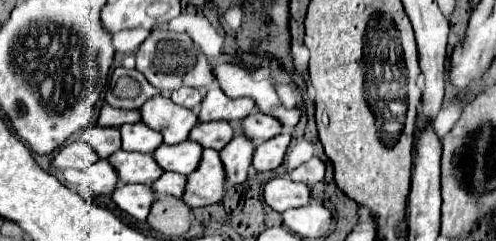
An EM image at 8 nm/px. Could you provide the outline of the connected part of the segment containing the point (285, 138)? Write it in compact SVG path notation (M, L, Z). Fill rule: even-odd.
M282 132L276 138L270 138L262 144L256 146L254 150L254 158L252 158L252 166L258 172L266 172L266 170L276 170L286 154L286 148L290 144L290 134Z

